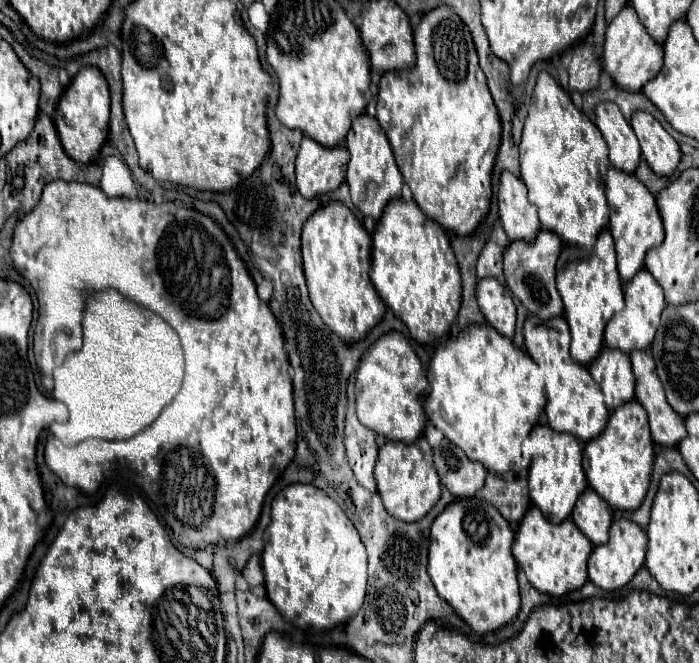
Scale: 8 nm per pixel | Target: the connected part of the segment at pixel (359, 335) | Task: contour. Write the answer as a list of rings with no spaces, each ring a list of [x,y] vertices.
[[[340,202],[316,210],[302,230],[302,258],[310,300],[322,322],[342,340],[358,342],[382,320],[386,304],[370,282],[372,240],[358,218]]]

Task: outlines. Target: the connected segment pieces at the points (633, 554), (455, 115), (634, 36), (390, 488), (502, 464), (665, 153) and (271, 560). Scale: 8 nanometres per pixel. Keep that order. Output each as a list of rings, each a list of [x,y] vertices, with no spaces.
[[[626,518],[616,520],[610,528],[608,544],[596,546],[590,560],[588,560],[588,578],[602,590],[624,588],[636,576],[636,572],[644,566],[646,546],[648,546],[648,536],[636,522],[626,520]]]
[[[450,8],[430,10],[414,28],[416,66],[408,72],[386,72],[376,97],[376,118],[394,150],[396,164],[420,210],[444,230],[458,236],[476,234],[490,210],[492,168],[500,146],[500,116],[490,96],[486,76],[478,66],[476,48],[466,24]]]
[[[626,6],[606,28],[606,42],[604,42],[604,54],[602,54],[602,66],[612,76],[612,80],[630,92],[638,92],[644,88],[656,72],[662,68],[662,46],[652,42],[640,20],[636,18],[636,12],[632,6]]]
[[[424,436],[410,444],[400,440],[386,442],[378,452],[374,476],[386,512],[398,520],[416,522],[424,518],[440,500],[440,480],[432,462],[432,448]]]
[[[468,326],[462,334],[442,342],[436,348],[428,368],[428,382],[430,392],[424,398],[424,410],[430,422],[440,428],[450,442],[462,448],[470,460],[478,460],[494,474],[518,474],[528,470],[532,462],[530,430],[538,424],[538,418],[546,406],[544,374],[528,354],[522,354],[522,350],[510,342],[510,338],[496,332],[492,326]]]
[[[636,112],[630,124],[638,136],[642,156],[648,162],[650,170],[656,176],[672,176],[680,162],[678,142],[648,112]]]
[[[312,484],[286,486],[272,504],[272,524],[266,534],[266,548],[262,552],[262,570],[266,576],[266,594],[284,620],[298,628],[312,626],[332,630],[338,624],[346,624],[360,610],[366,596],[366,548],[344,514],[340,504],[332,500],[324,490]]]

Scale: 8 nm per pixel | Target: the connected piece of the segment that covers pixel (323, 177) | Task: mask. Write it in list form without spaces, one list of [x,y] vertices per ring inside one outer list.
[[[304,136],[296,156],[296,186],[308,200],[332,192],[342,184],[346,166],[346,148],[326,148],[310,136]]]

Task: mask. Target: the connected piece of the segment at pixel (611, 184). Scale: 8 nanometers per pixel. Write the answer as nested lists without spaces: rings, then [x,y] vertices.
[[[610,168],[606,174],[606,198],[610,204],[610,234],[616,244],[616,260],[618,260],[618,274],[624,282],[632,280],[632,276],[644,268],[644,256],[650,248],[660,246],[664,240],[662,218],[656,206],[656,198],[650,190],[628,172],[620,172]]]

